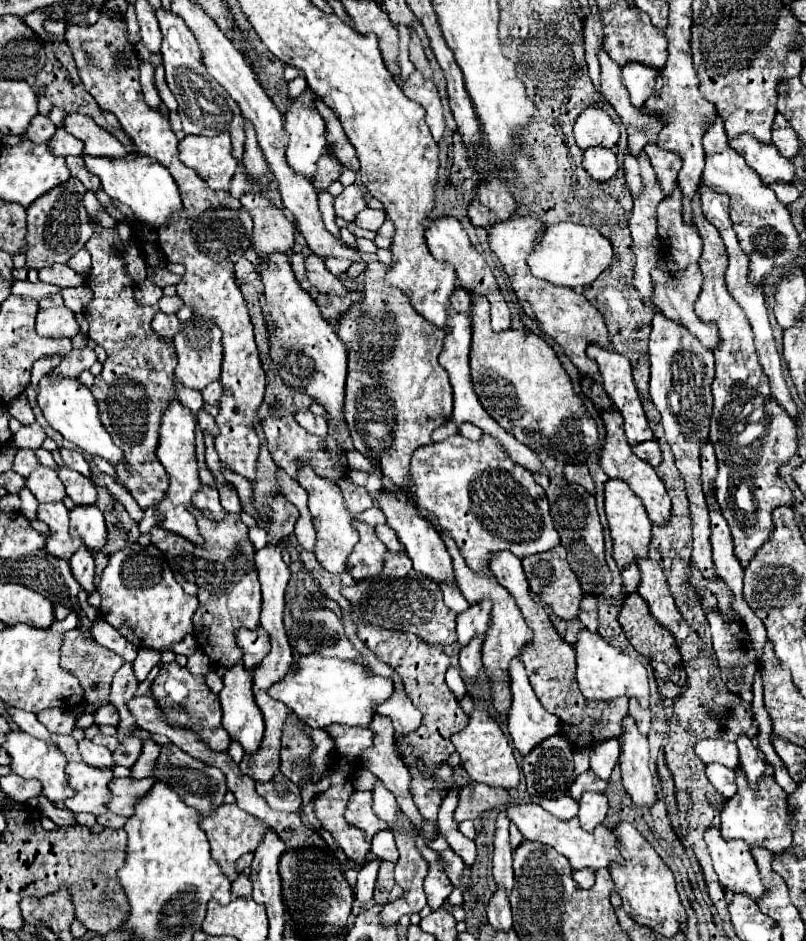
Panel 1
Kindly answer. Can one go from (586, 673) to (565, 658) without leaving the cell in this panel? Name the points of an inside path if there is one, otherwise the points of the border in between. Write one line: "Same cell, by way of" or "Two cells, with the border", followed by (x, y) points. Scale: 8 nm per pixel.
Two cells, with the border (574, 646), (574, 651), (576, 652), (577, 684), (585, 698), (596, 701), (616, 700), (622, 697), (627, 697), (628, 699)

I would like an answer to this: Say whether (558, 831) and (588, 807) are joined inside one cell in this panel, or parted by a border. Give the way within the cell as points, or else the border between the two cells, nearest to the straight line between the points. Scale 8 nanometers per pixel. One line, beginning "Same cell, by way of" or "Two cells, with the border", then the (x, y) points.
Two cells, with the border (577, 817), (579, 819), (581, 828), (583, 828), (583, 830), (586, 830), (587, 832), (594, 832), (595, 828), (599, 824), (604, 823)

